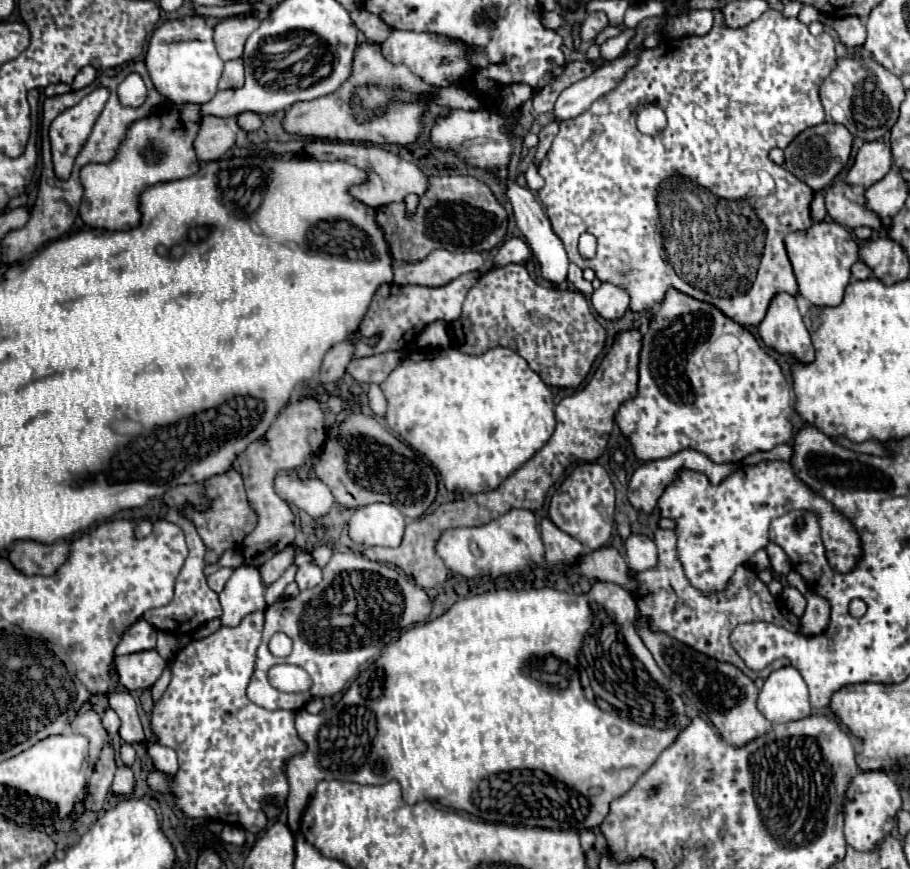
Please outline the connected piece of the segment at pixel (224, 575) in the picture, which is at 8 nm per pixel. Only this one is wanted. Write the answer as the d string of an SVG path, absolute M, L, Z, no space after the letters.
M220 568L220 570L216 570L214 574L208 576L208 586L210 586L214 592L220 594L220 592L224 590L228 578L232 576L232 572L234 572L234 568Z

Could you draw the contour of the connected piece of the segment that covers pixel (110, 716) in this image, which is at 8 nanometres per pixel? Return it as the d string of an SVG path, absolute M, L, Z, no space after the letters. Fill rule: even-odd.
M106 708L106 712L104 712L104 716L102 716L102 726L106 728L106 732L110 734L112 742L114 744L114 749L116 750L116 764L118 767L124 766L124 763L120 759L120 749L122 742L118 733L118 728L120 728L120 718L118 718L118 714L112 710L112 708Z

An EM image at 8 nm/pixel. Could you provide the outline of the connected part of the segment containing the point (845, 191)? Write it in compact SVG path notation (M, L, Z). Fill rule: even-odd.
M838 180L826 190L826 210L834 218L834 222L854 230L860 226L868 226L876 232L882 230L882 218L866 208L864 190L854 190L850 184Z

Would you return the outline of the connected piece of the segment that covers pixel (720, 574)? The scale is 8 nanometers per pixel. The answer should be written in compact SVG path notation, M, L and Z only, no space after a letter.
M760 462L756 466L742 466L732 476L728 476L722 484L712 486L706 476L698 472L680 472L680 478L672 482L666 492L660 498L660 514L666 518L672 518L676 522L676 534L678 534L678 556L684 564L684 572L692 586L702 590L704 594L712 594L718 590L724 590L724 584L730 580L734 568L738 564L748 562L748 558L768 544L768 526L772 518L782 516L790 510L812 510L820 516L822 526L822 540L826 546L826 556L838 572L850 572L856 566L856 560L860 558L860 538L852 524L838 512L834 512L832 504L828 504L824 498L816 496L804 482L800 482L788 462Z

